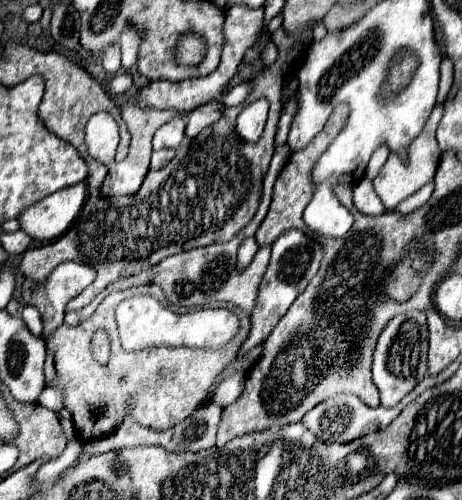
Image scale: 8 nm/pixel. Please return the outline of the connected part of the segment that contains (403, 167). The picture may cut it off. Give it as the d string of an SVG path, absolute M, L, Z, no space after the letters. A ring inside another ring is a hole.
M436 105L432 109L432 113L430 113L430 119L426 121L422 133L408 145L406 159L402 159L398 153L390 153L388 161L384 163L384 167L380 169L380 173L374 177L374 181L372 181L374 189L376 189L378 197L380 197L380 201L384 203L386 211L394 211L400 201L404 201L406 197L410 197L412 193L416 193L426 181L430 181L434 177L438 161L440 161L440 155L442 155L442 151L440 151L440 147L436 143L434 133L436 133L436 127L438 127L438 123L442 119L442 113L444 113L444 107Z

